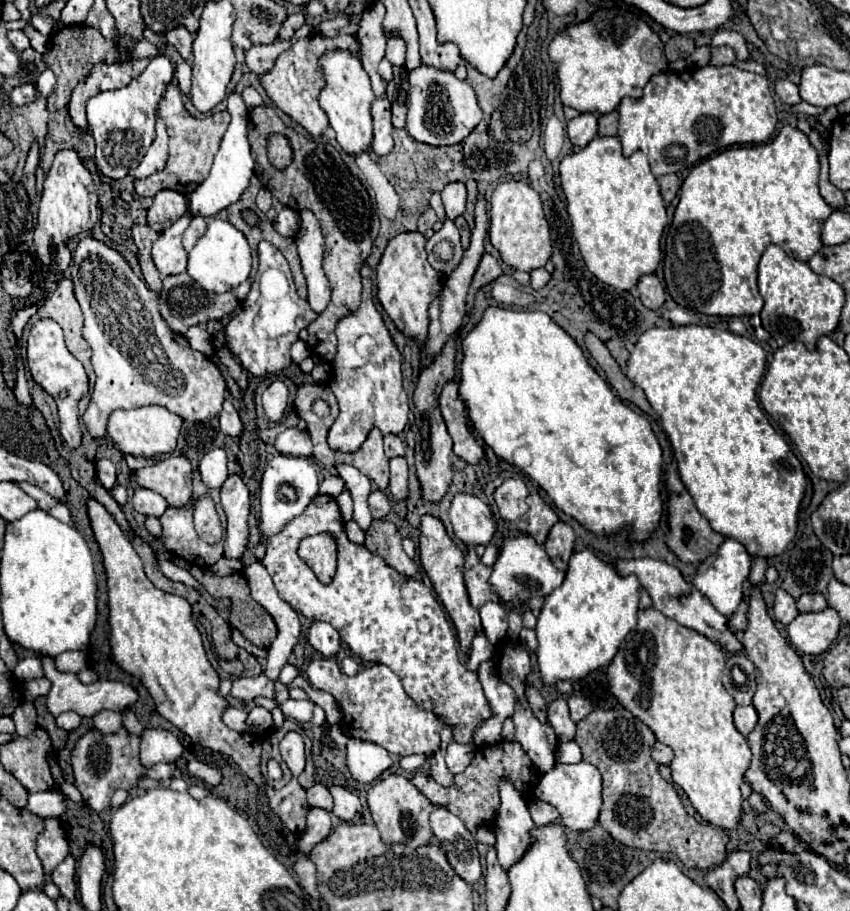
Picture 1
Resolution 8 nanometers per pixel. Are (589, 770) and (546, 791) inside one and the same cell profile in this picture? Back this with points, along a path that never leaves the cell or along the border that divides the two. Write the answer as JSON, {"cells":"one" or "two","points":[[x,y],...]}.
{"cells":"one","points":[[566,803]]}

